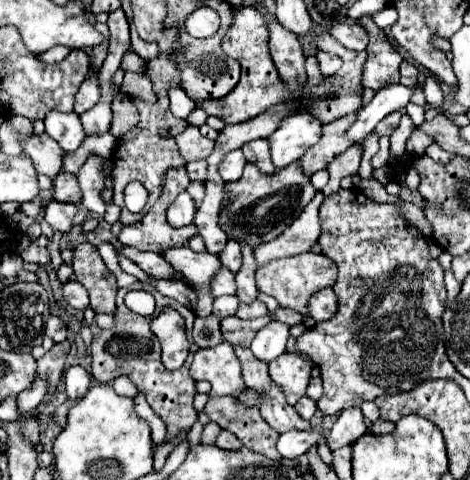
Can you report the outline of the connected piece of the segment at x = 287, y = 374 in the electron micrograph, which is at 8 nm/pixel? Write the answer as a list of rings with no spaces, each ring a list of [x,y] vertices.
[[[282,353],[268,367],[270,367],[270,379],[282,389],[286,401],[290,405],[296,405],[296,401],[306,395],[312,367],[304,359],[288,353]]]

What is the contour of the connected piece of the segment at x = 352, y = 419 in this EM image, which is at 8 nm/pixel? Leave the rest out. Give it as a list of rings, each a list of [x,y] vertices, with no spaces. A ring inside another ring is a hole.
[[[352,407],[336,417],[326,443],[330,451],[334,451],[340,449],[342,445],[350,445],[354,439],[358,439],[364,433],[366,433],[366,425],[362,421],[362,411],[360,407]]]

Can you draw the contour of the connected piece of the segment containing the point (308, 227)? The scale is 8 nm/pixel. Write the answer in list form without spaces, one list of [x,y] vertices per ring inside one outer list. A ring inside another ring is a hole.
[[[317,191],[314,199],[306,205],[306,209],[302,209],[300,217],[290,227],[286,227],[284,233],[280,233],[274,241],[258,245],[254,249],[256,263],[266,265],[268,261],[274,261],[274,259],[284,259],[284,257],[310,251],[310,247],[318,241],[318,235],[320,235],[318,213],[324,198],[324,194]]]

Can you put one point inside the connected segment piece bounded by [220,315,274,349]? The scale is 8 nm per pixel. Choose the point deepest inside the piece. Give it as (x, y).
(239, 333)

